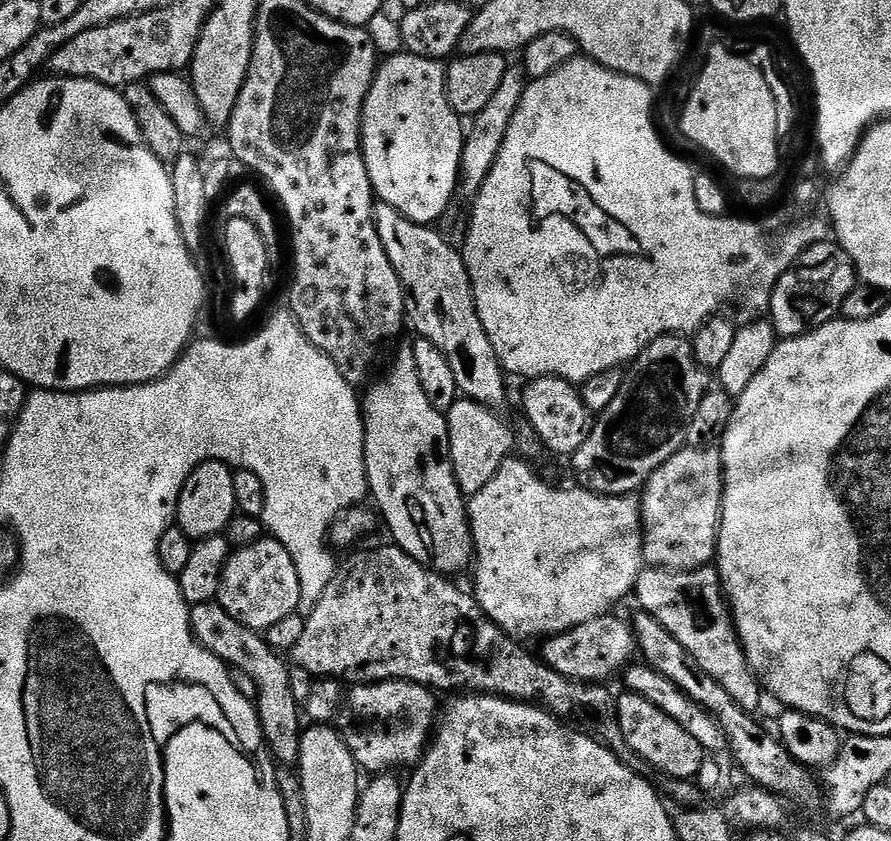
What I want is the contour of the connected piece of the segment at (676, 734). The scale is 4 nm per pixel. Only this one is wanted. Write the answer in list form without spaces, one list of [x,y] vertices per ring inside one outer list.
[[[625,691],[616,701],[618,706],[618,722],[622,726],[622,734],[630,746],[630,750],[639,756],[645,765],[665,772],[665,777],[673,780],[692,780],[702,770],[706,753],[702,745],[694,738],[694,734],[682,730],[670,714],[658,710],[654,702],[646,702],[637,692]]]

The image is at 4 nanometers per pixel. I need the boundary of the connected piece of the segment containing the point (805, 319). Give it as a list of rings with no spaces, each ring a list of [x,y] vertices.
[[[825,242],[805,248],[804,253],[788,265],[772,289],[770,319],[777,337],[801,336],[810,326],[829,324],[837,319],[842,302],[846,302],[846,294],[850,294],[857,283],[856,267],[839,243]]]

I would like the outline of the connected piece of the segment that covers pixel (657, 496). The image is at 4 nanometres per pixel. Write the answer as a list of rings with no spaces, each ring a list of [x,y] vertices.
[[[687,446],[670,457],[665,464],[648,477],[648,483],[642,489],[640,500],[640,522],[644,533],[644,562],[653,568],[674,568],[678,572],[687,572],[689,568],[703,568],[711,565],[708,556],[715,556],[712,551],[713,532],[715,532],[715,520],[720,515],[720,509],[724,506],[724,461],[721,453],[715,447],[711,448],[689,448]]]

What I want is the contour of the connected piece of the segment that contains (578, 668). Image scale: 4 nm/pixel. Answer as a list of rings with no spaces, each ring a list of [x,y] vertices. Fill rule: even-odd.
[[[605,614],[598,618],[590,618],[590,622],[582,622],[582,626],[574,626],[557,636],[547,637],[543,641],[543,663],[549,664],[558,674],[562,674],[568,680],[580,680],[584,684],[599,684],[608,682],[612,675],[623,673],[629,664],[633,663],[637,655],[636,636],[632,632],[632,625],[627,619],[619,620],[616,614]]]

